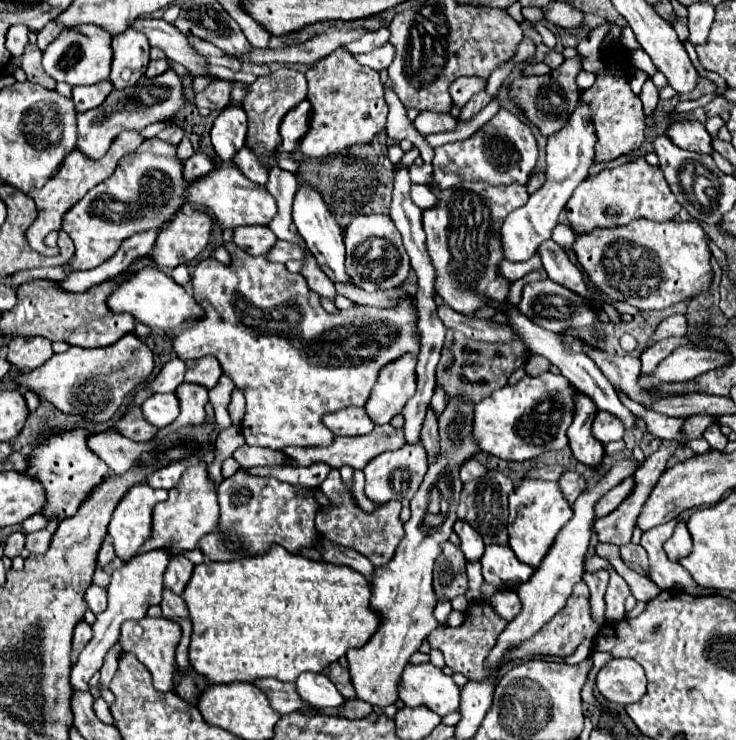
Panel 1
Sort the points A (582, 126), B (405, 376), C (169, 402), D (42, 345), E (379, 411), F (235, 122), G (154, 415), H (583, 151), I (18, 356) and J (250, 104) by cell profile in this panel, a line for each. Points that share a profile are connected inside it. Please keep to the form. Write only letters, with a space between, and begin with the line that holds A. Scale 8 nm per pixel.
A H
B E
C G
D I
F
J

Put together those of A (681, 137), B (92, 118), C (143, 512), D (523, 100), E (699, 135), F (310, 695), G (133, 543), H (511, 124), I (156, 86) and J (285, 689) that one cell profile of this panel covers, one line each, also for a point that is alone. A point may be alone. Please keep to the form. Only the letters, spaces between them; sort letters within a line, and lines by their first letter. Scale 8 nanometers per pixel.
A E
B I
C G
D
F
H
J

